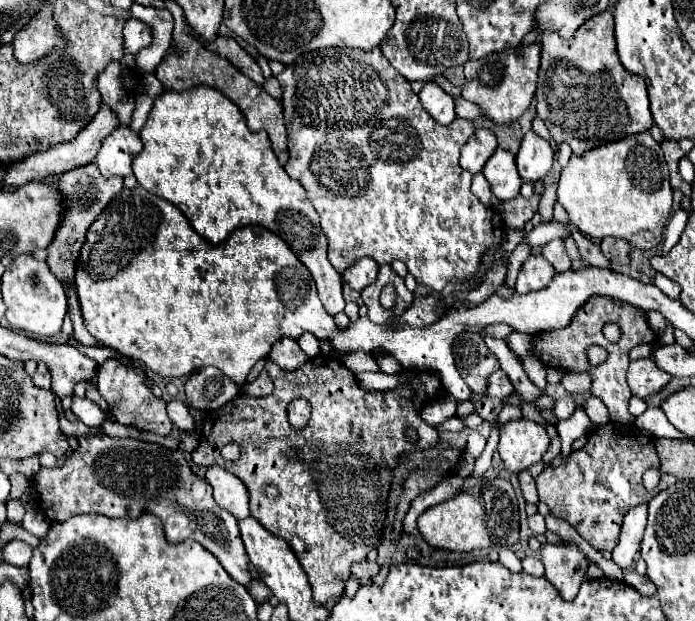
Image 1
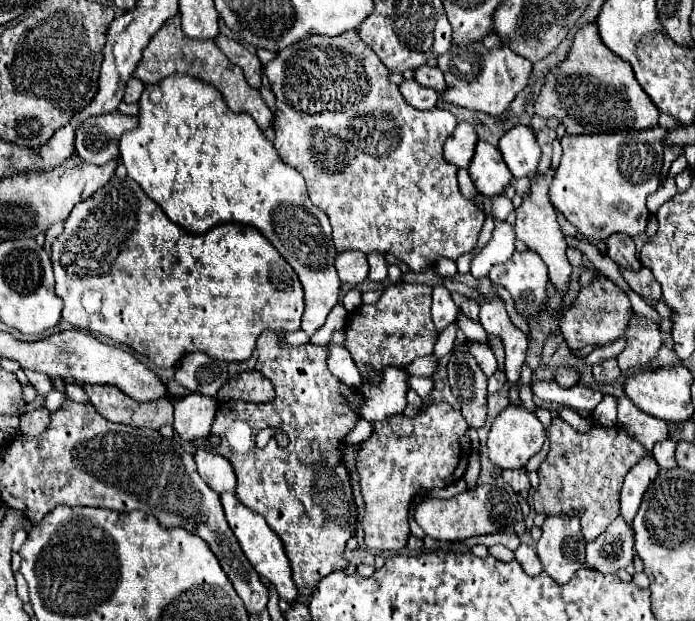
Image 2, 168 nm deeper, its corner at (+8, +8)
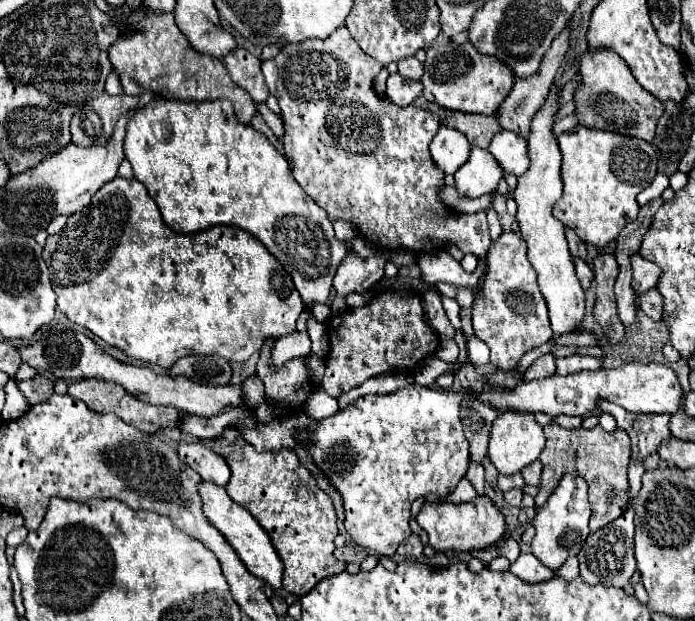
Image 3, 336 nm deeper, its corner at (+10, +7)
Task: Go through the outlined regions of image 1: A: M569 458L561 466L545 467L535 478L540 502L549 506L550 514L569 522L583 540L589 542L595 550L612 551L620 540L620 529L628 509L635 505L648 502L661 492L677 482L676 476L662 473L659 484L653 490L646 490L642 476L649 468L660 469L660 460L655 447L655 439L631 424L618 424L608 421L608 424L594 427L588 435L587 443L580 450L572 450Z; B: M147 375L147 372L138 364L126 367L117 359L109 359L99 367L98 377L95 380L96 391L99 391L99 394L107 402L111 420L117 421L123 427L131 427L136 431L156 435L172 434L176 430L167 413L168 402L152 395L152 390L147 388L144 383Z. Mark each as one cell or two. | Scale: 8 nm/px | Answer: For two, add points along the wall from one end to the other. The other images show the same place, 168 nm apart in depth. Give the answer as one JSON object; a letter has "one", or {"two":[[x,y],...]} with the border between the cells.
{"A":"one","B":"one"}

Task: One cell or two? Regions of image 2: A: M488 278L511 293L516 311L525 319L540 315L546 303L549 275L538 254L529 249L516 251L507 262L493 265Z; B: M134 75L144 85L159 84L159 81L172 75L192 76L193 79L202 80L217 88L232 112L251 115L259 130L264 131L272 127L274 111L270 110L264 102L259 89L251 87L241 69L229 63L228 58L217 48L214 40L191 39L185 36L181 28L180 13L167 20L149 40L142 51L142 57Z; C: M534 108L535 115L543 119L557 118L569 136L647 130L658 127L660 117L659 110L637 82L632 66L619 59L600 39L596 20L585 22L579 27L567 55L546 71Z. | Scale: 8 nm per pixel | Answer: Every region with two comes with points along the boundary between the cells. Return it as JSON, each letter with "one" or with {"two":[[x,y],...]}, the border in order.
{"A":"one","B":"one","C":"one"}

